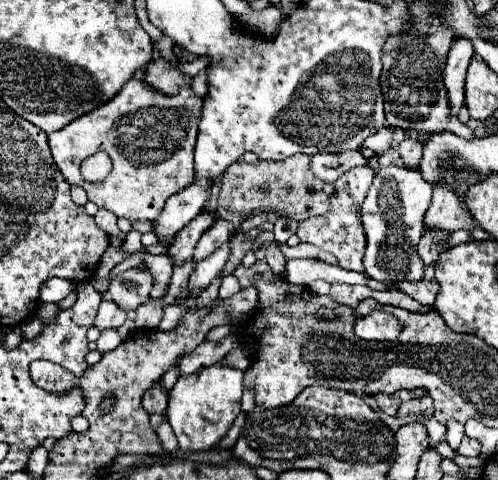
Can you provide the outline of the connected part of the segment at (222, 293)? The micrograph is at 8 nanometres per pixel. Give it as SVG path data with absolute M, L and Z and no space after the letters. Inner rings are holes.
M225 276L223 282L221 282L221 288L219 288L219 300L223 298L231 298L235 292L239 292L239 282L233 278L233 276Z

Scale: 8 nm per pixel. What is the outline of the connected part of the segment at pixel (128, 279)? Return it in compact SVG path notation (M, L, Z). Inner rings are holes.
M127 270L121 272L111 284L109 284L109 294L111 300L121 306L125 312L127 310L137 310L143 302L149 300L151 292L151 276L139 270Z

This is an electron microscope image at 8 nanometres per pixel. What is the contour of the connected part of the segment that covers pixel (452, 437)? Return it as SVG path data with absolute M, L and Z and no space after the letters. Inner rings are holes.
M449 420L447 422L447 444L457 452L457 446L461 444L465 432L463 432L463 424L461 422L453 422Z

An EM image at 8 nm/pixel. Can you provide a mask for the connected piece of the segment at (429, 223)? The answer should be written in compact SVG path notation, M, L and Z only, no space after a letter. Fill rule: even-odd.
M435 184L433 188L433 200L429 210L425 212L425 230L437 232L437 230L475 230L475 218L469 214L469 208L465 202L457 196L457 192L451 186Z

